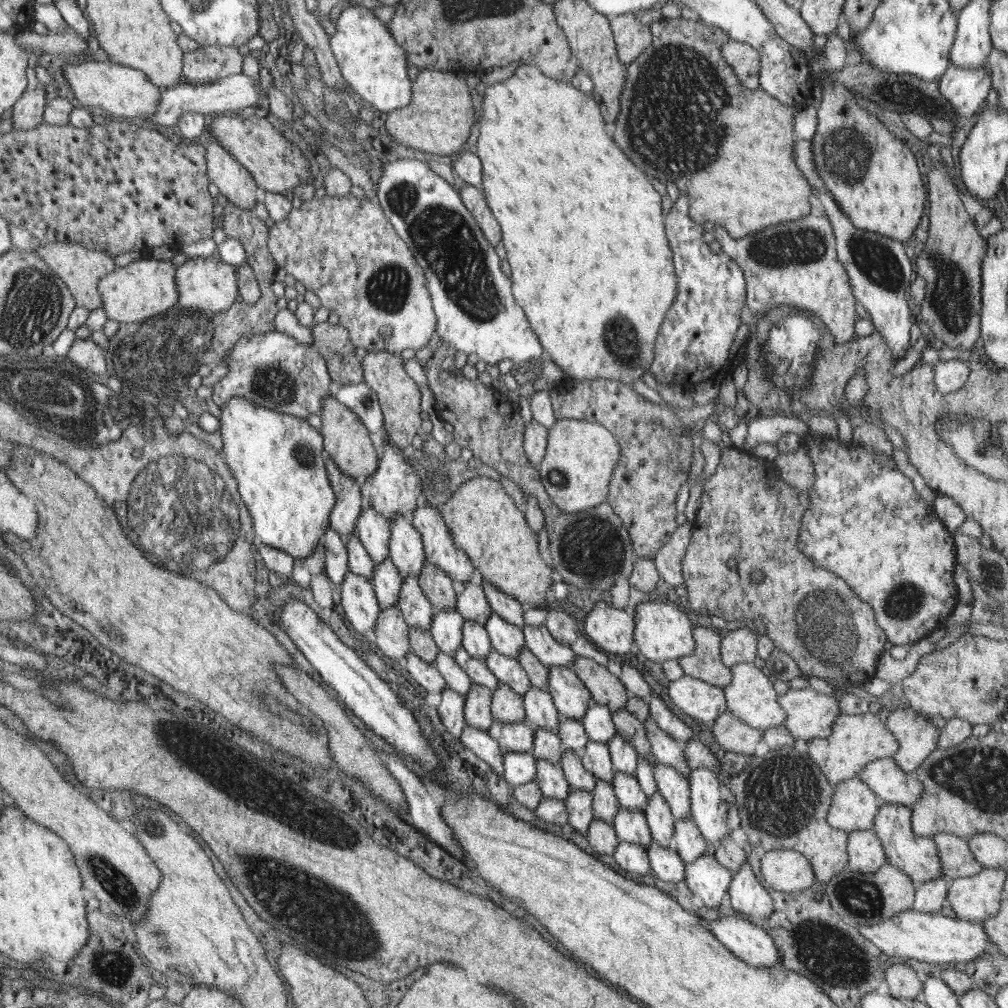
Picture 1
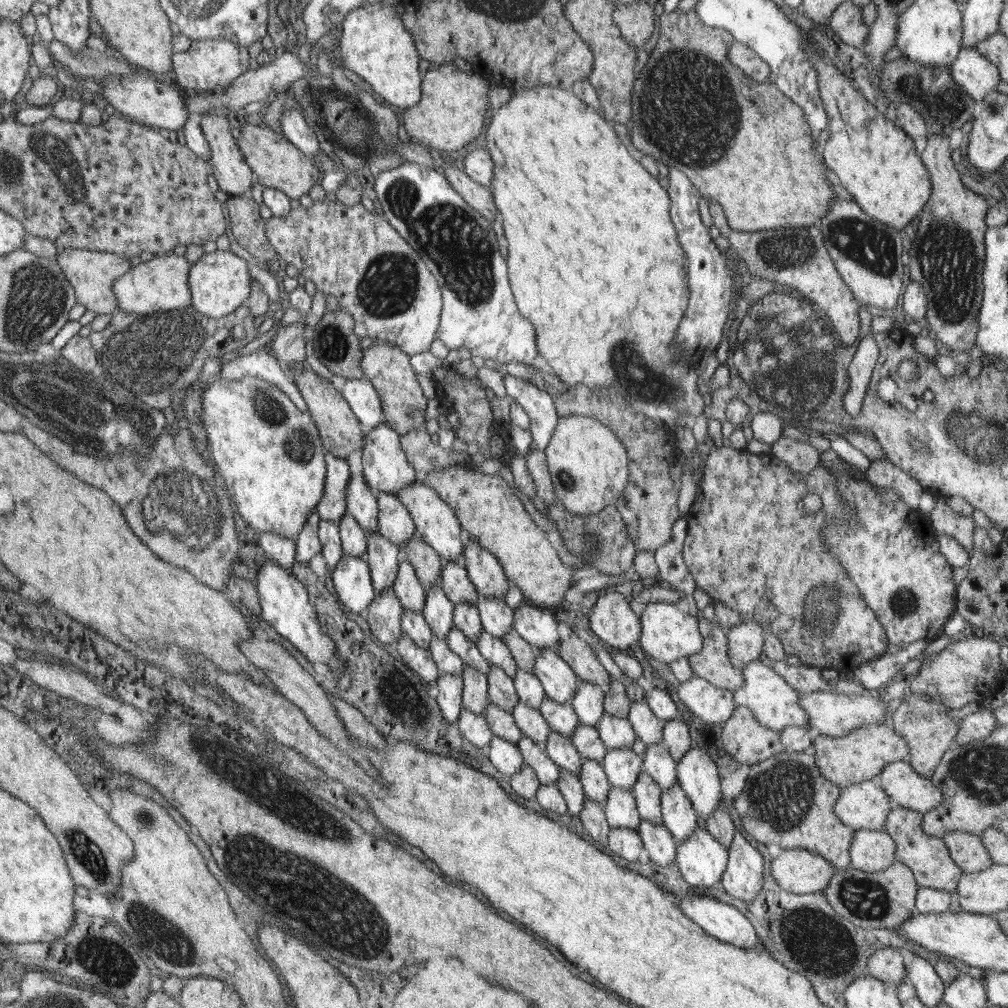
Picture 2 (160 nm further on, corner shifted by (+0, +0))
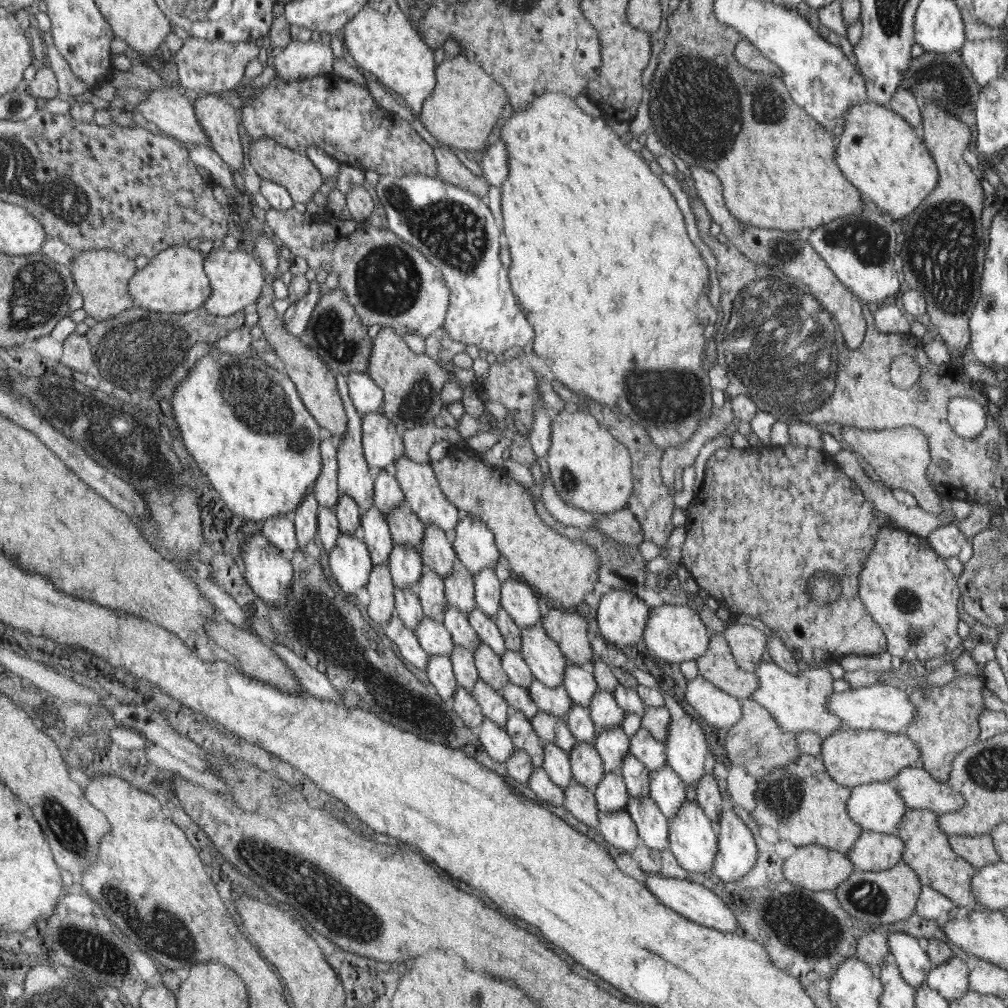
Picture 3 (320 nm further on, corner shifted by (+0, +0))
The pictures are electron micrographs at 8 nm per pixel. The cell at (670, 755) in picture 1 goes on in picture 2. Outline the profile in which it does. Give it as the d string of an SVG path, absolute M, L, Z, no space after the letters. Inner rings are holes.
M644 699L631 701L627 719L646 746L663 742L663 722L650 710Z

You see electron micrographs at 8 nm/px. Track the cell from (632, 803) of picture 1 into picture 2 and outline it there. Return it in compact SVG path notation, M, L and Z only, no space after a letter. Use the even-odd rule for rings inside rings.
M607 749L602 765L612 787L631 792L642 770L642 763L642 756L632 749Z

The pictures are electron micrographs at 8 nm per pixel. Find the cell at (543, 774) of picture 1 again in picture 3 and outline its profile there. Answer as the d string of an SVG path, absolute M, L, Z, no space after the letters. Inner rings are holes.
M510 710L504 727L510 735L515 748L526 751L531 756L534 767L542 767L543 742L535 733L526 715L520 711Z

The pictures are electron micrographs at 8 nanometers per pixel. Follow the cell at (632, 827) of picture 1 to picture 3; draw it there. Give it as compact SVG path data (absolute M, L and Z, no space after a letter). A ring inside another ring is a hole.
M605 772L593 793L599 812L628 812L629 792L620 772Z

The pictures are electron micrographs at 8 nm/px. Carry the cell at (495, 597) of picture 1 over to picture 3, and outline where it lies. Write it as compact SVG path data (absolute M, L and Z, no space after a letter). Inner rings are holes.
M465 513L459 517L451 542L457 559L476 576L482 570L496 572L500 552L490 528L476 515Z

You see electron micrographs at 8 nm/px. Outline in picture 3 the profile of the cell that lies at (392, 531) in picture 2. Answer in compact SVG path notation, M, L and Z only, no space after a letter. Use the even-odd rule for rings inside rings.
M380 469L373 482L373 502L386 520L394 507L404 503L405 496L393 469Z

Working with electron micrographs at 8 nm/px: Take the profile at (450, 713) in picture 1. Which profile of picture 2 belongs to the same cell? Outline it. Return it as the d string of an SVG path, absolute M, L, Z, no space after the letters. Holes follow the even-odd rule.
M440 674L434 685L438 688L437 703L449 723L456 723L462 712L463 677Z

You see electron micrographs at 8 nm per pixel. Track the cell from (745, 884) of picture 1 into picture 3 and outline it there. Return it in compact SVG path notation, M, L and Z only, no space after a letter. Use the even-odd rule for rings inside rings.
M724 810L715 827L719 852L715 856L713 872L724 883L734 883L750 872L758 858L754 837L744 821L734 814L734 810Z

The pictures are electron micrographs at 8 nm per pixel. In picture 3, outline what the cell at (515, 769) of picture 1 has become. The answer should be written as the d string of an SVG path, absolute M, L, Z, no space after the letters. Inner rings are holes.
M484 717L480 729L477 731L485 752L496 762L506 762L516 749L510 735L499 724Z

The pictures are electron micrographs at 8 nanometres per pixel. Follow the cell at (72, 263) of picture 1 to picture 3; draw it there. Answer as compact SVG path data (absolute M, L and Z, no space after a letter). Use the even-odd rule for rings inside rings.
M96 249L75 253L70 266L79 293L83 296L83 308L97 322L123 314L135 306L135 300L129 293L129 280L137 271L134 259L112 249Z

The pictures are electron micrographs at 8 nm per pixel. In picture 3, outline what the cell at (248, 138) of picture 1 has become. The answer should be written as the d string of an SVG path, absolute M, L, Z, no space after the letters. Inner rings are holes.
M265 136L256 142L250 142L249 160L255 172L262 180L283 185L296 202L307 204L313 199L323 183L323 176L310 157L300 150L286 148L272 138Z

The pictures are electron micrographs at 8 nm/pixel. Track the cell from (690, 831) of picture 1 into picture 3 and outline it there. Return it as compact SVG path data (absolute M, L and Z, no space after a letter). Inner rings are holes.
M666 762L662 769L649 771L649 796L668 822L675 819L686 800L686 784Z

